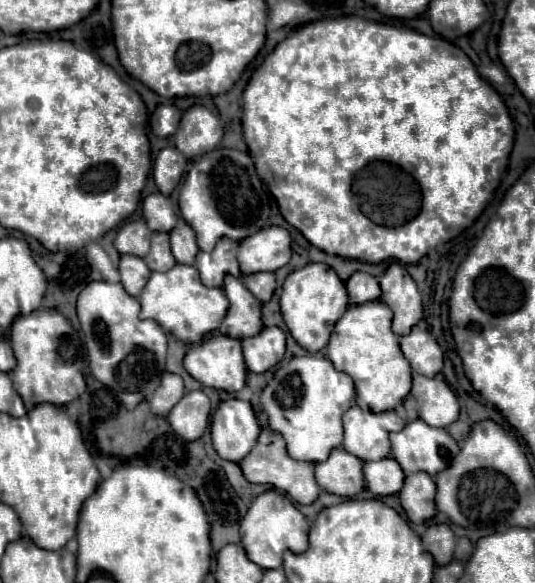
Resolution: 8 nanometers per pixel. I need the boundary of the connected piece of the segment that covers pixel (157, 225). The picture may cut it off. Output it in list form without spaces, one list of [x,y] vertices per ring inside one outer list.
[[[154,192],[144,198],[142,214],[152,232],[170,232],[178,220],[170,198],[162,196],[160,192]]]

